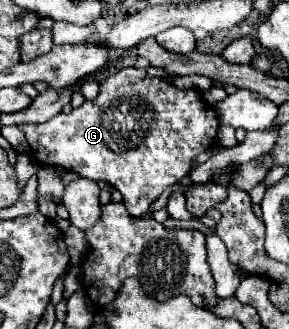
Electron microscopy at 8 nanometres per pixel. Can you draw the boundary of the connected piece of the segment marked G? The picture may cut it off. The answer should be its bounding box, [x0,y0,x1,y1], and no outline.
[18,68,218,216]

